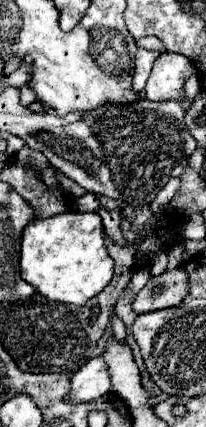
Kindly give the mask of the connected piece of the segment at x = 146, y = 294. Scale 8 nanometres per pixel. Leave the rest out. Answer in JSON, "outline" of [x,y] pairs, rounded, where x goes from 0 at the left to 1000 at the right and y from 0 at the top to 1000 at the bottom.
{"outline":[[[898,628],[811,632],[782,646],[733,646],[694,679],[665,684],[646,721],[665,735],[714,735],[859,717],[917,684],[917,646]]]}

